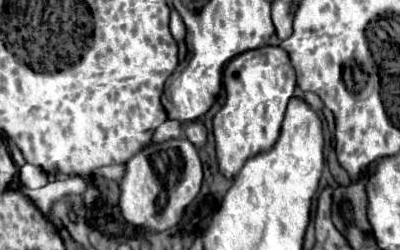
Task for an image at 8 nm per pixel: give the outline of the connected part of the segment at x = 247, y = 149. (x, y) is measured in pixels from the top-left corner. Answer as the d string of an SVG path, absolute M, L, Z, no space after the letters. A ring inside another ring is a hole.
M265 45L233 57L223 71L223 83L227 101L213 119L213 135L221 173L235 177L249 157L269 151L279 139L285 107L295 89L295 71L285 49Z

